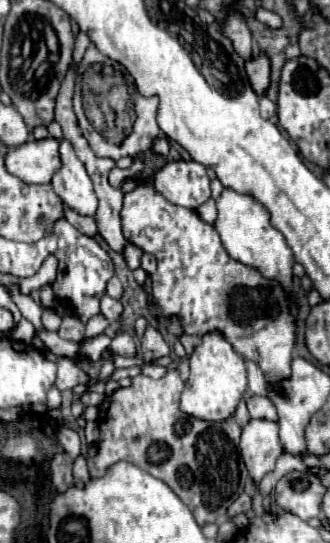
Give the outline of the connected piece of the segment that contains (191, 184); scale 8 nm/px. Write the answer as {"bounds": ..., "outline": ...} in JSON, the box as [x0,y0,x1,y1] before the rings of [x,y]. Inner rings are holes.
{"bounds":[120,160,210,210],"outline":[[[194,160],[168,162],[144,180],[126,178],[120,184],[120,190],[132,192],[148,182],[152,182],[156,192],[160,192],[168,202],[184,208],[196,210],[210,198],[210,178],[206,174],[206,168]]]}

